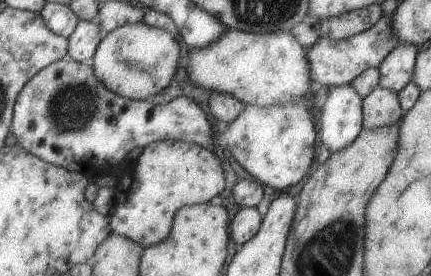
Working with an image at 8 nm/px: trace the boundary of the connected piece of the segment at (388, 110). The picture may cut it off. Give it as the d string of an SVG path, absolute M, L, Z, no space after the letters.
M376 86L361 99L361 126L373 130L399 123L404 111L396 92Z

